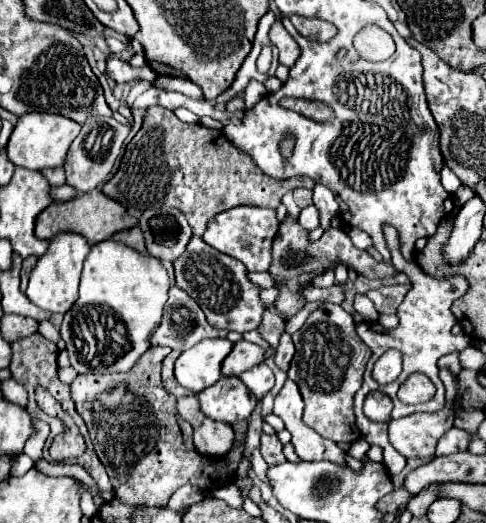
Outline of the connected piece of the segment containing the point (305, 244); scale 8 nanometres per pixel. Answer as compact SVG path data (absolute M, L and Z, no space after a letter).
M285 218L285 222L279 226L279 232L275 236L275 244L273 244L273 264L271 264L271 276L277 280L279 284L279 298L277 298L277 310L281 310L287 316L293 316L297 310L303 308L301 296L299 296L299 288L307 282L313 280L315 274L319 274L321 270L325 270L329 264L337 264L343 262L345 266L353 266L359 274L367 276L367 278L383 278L383 276L391 276L397 270L391 264L385 262L375 262L371 254L367 254L365 250L359 250L353 246L351 238L345 234L345 230L341 228L329 228L325 230L325 236L321 236L317 242L309 242L307 240L307 230L303 230L297 222L291 222L289 218Z

